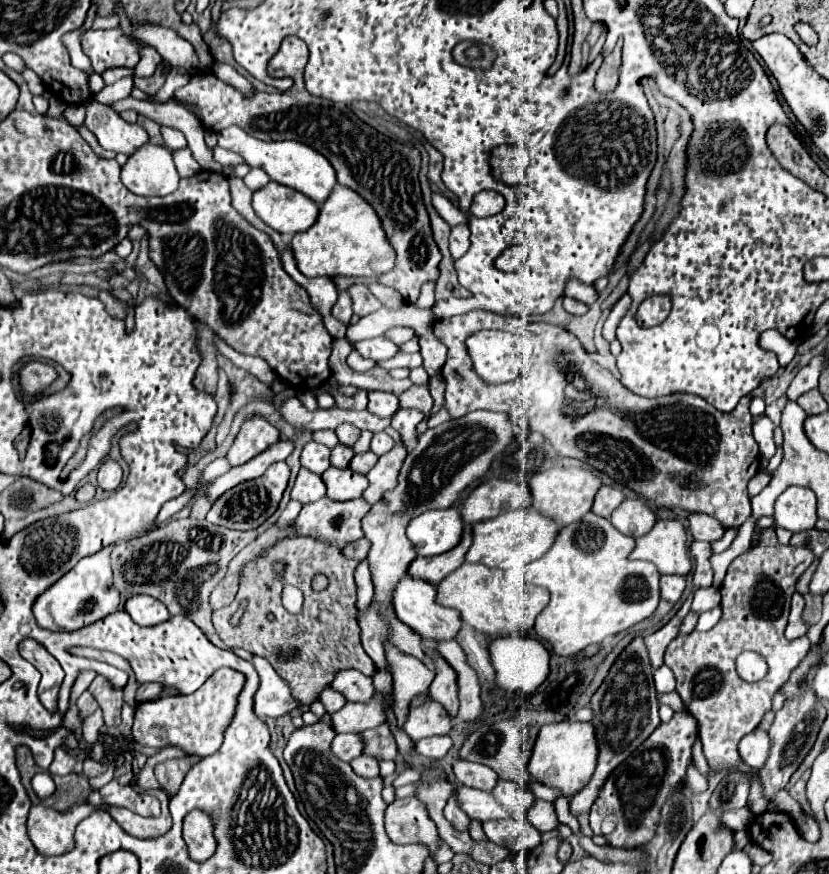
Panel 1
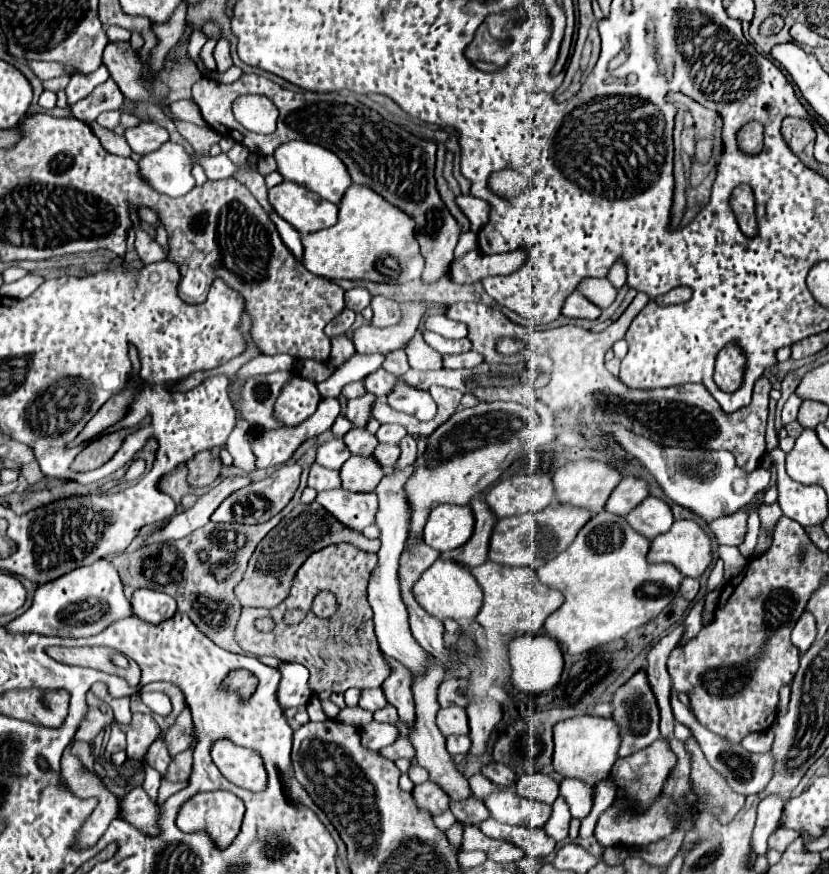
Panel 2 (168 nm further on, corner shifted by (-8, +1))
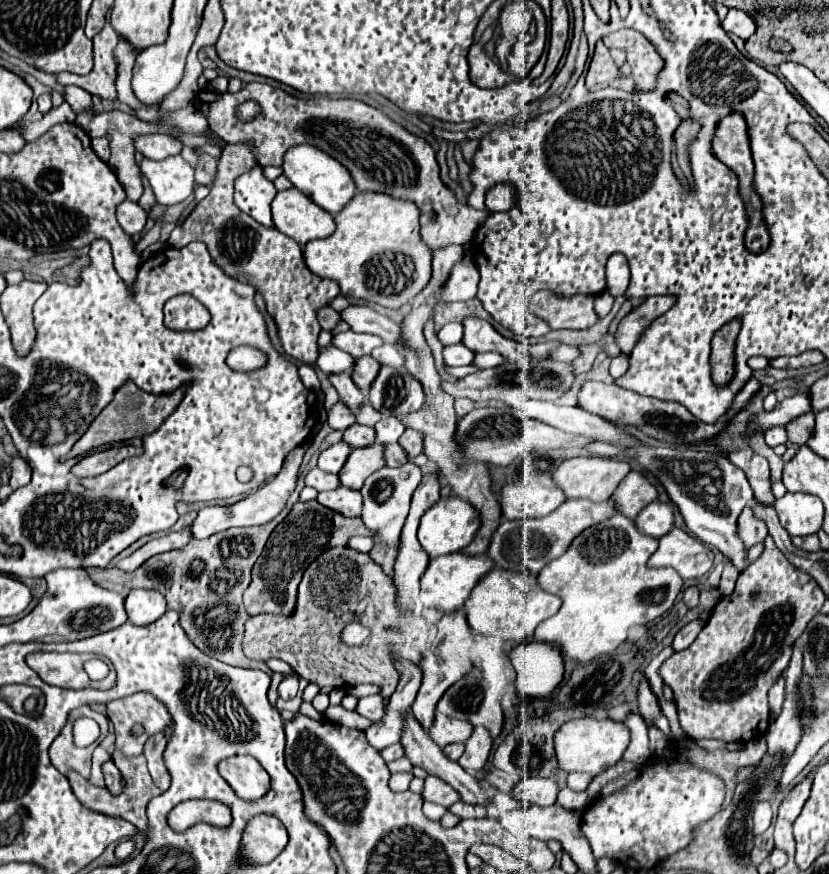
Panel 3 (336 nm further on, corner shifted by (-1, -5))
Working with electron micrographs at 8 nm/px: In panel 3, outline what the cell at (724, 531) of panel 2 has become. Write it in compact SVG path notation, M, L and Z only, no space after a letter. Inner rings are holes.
M746 507L740 517L738 517L738 537L742 539L742 543L746 545L746 549L750 549L752 545L756 543L762 543L768 535L768 529L766 529L766 523L756 519L752 515L752 509Z

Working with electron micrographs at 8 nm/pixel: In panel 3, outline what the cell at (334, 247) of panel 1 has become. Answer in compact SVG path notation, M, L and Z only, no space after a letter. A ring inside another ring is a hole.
M372 191L356 193L348 201L348 205L336 215L336 231L326 239L316 239L304 245L302 253L306 267L322 279L336 281L340 285L342 295L370 299L376 303L384 303L388 307L400 307L422 291L422 287L430 281L430 271L432 271L430 269L432 253L420 239L418 215L420 215L418 207L410 201L400 201L384 193L372 193Z

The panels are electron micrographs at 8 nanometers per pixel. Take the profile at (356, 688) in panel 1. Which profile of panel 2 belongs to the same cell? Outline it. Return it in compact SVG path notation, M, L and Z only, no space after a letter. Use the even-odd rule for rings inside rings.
M363 689L361 693L361 699L359 699L359 705L371 713L375 713L377 709L385 707L387 705L387 699L383 695L381 689Z

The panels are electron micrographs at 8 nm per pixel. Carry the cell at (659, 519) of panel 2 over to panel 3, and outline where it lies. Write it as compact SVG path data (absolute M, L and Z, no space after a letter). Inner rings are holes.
M652 501L650 505L646 505L646 509L642 509L638 513L634 523L638 525L638 529L642 533L660 539L664 533L668 533L672 529L672 523L674 523L672 507L660 503L660 501Z

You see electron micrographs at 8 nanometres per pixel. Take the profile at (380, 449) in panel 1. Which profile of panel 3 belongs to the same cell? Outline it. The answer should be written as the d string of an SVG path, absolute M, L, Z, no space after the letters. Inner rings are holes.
M388 415L382 421L378 421L374 429L376 429L376 441L380 445L388 445L388 443L396 443L406 427L400 423L398 417Z

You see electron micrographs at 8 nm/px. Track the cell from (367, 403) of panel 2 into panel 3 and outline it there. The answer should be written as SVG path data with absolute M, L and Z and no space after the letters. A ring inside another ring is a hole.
M342 373L342 375L330 375L330 383L336 387L338 395L340 395L340 401L352 411L352 413L358 413L360 407L366 403L366 395L354 385L352 377L348 373Z

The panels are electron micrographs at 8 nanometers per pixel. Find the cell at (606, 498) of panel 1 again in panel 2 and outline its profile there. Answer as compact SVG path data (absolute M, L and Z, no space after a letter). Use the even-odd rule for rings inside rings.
M627 475L627 477L621 479L621 483L615 487L615 491L611 493L611 497L607 499L605 509L609 513L625 517L645 497L649 497L649 485L647 485L647 481L641 479L641 477L635 477L635 475Z

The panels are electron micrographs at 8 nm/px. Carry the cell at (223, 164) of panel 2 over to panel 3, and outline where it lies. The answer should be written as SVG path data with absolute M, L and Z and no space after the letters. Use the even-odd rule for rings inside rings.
M260 167L242 173L234 181L234 203L266 227L274 227L270 203L276 193L276 187L262 175Z

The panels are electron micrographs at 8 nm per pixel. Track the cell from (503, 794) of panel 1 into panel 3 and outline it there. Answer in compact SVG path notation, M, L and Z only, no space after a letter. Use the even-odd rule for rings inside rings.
M522 779L516 787L514 787L514 799L518 801L526 801L526 803L534 803L540 807L548 807L554 805L556 795L558 795L558 785L554 779Z

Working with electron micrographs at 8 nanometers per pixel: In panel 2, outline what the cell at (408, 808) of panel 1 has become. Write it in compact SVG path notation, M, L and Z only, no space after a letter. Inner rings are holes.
M425 781L421 785L415 785L413 789L413 797L417 799L419 807L429 809L431 815L439 815L443 811L449 809L449 795L433 781Z

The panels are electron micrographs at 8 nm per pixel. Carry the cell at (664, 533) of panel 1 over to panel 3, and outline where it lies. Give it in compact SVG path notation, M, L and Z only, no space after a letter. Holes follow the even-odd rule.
M672 529L660 537L656 553L648 559L650 567L672 567L682 579L700 579L712 567L712 551L708 545L682 529Z

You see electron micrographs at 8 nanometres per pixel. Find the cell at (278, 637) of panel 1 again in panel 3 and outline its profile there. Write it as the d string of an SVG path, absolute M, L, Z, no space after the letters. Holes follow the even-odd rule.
M334 547L324 551L304 573L300 587L298 587L298 603L294 607L292 617L282 615L254 615L246 621L246 631L242 639L242 651L248 659L256 661L268 661L272 657L286 661L294 673L304 677L310 683L316 683L318 687L334 687L334 689L348 689L360 683L374 683L380 687L380 695L384 699L390 699L394 693L400 673L396 673L392 665L390 653L396 649L402 657L408 657L410 661L420 663L422 653L428 647L428 641L432 637L432 627L424 621L424 617L404 617L396 609L394 601L394 583L390 577L382 571L380 565L376 565L368 553L358 553L350 547ZM350 621L362 623L372 633L366 643L360 647L348 647L340 641L340 631Z

